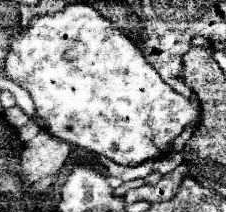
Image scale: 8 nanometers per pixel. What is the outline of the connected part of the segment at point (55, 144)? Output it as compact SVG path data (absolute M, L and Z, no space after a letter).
M40 130L34 140L26 144L26 148L20 152L22 162L22 176L26 182L36 182L38 178L46 174L58 172L70 156L70 146L52 134L46 134Z

